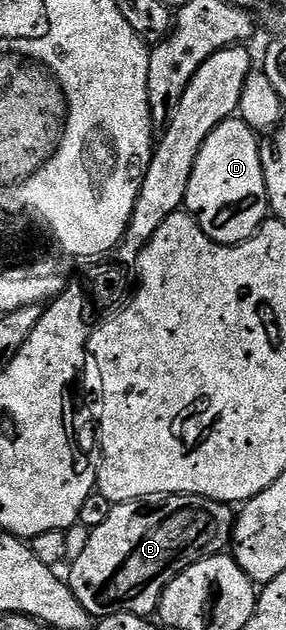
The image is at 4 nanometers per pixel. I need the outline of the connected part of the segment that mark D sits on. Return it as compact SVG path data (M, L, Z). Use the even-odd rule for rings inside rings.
M241 119L221 121L216 131L212 131L212 135L204 139L200 155L196 159L196 167L192 167L185 208L191 217L197 219L199 227L221 245L238 245L242 241L247 241L260 228L262 222L267 220L270 213L270 200L262 166L264 149L263 146L258 146L258 140L259 134L251 129L247 121Z

